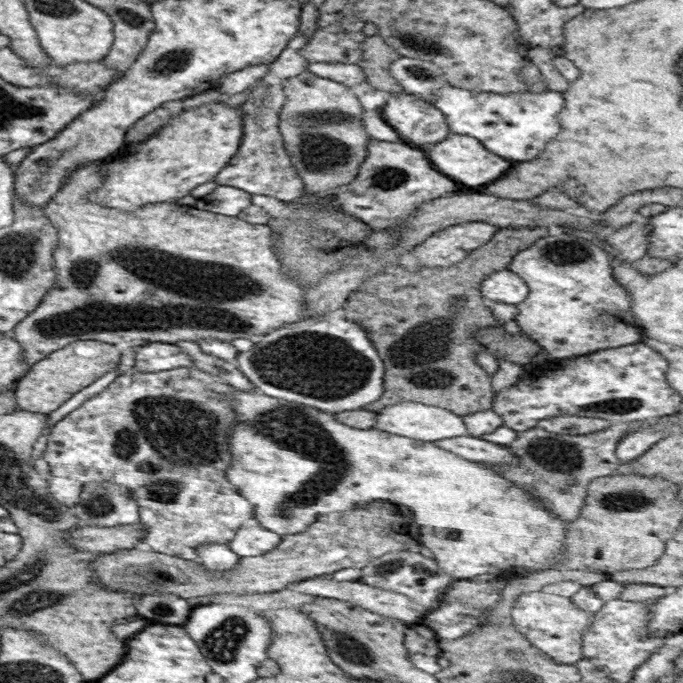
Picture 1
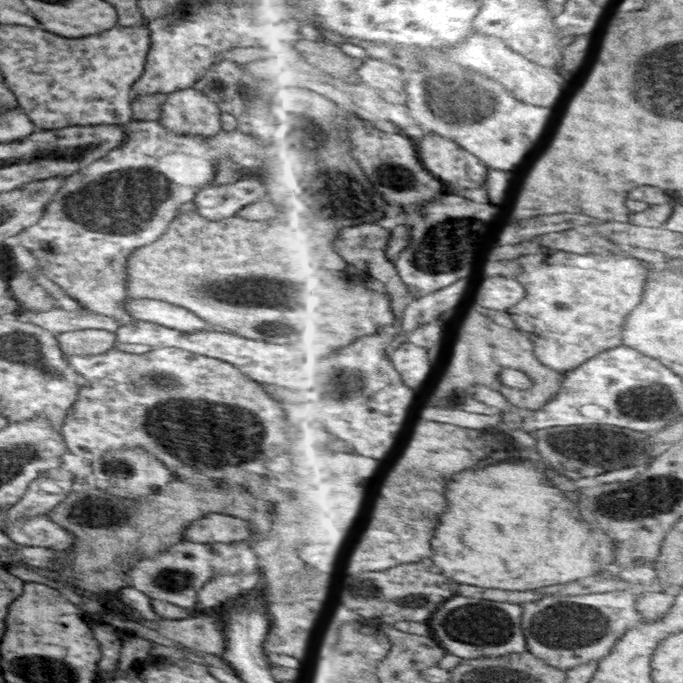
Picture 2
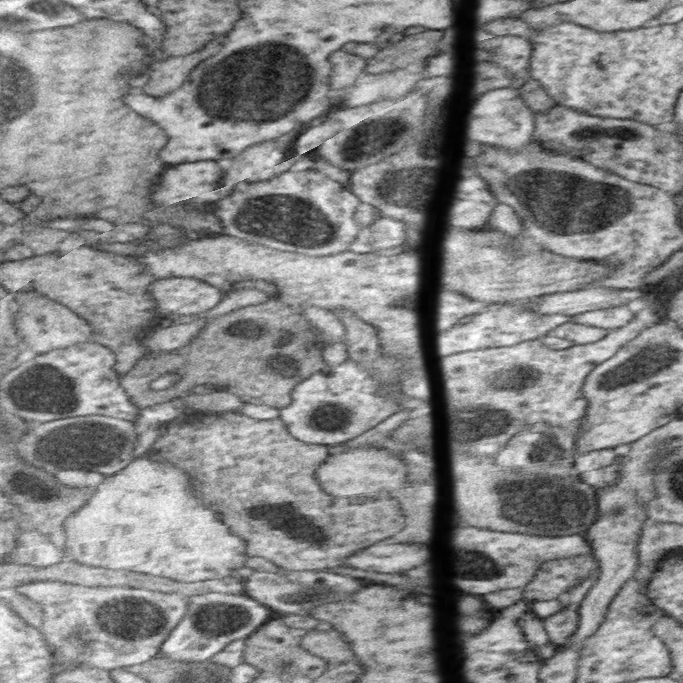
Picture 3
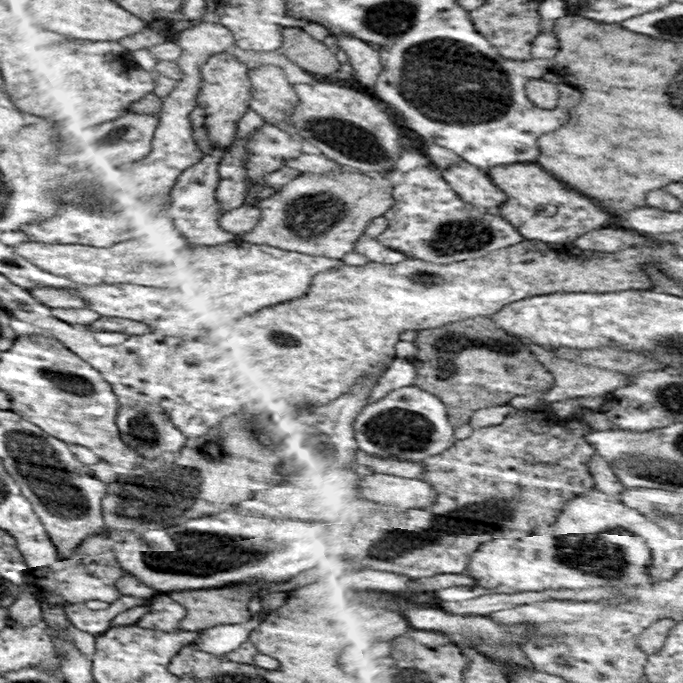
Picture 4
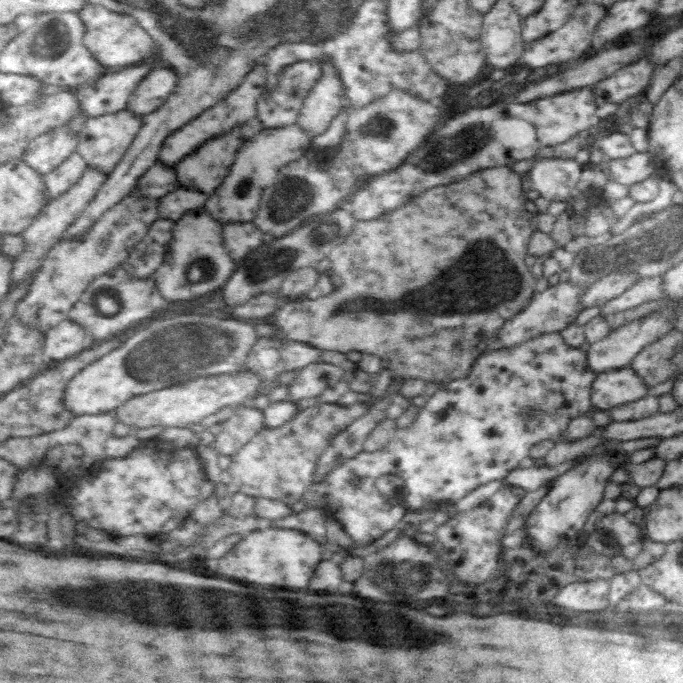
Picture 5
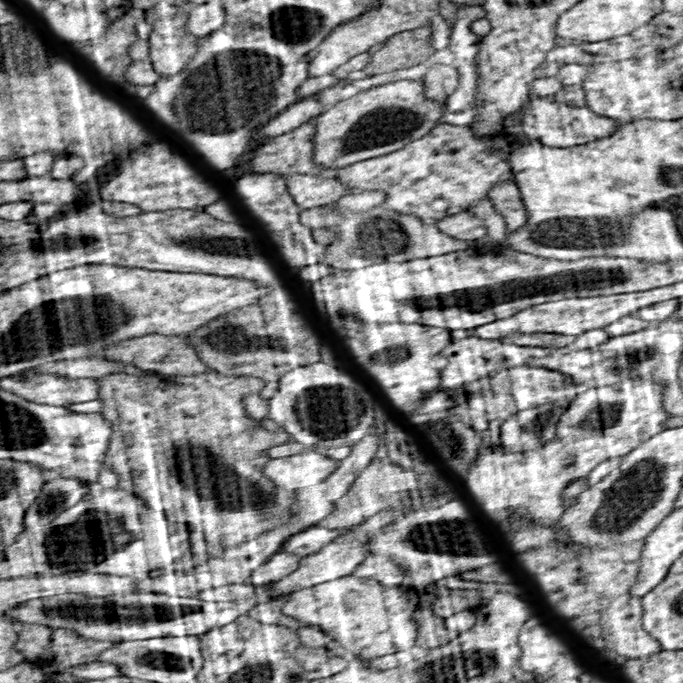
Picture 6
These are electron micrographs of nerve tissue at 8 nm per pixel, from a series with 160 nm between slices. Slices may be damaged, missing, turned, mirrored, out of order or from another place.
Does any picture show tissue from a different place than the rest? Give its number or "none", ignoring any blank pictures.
5

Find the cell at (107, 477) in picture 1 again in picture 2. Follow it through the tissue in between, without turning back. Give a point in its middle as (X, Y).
(200, 417)

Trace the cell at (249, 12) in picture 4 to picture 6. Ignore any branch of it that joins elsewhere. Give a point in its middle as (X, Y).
(403, 2)

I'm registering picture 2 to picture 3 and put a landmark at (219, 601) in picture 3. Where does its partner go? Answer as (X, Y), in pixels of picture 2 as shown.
(477, 609)

